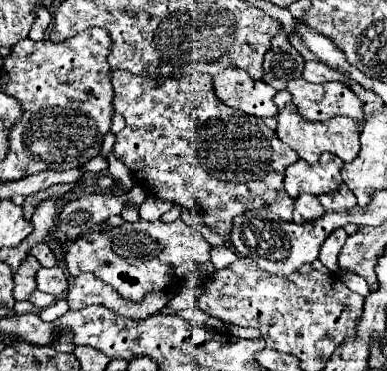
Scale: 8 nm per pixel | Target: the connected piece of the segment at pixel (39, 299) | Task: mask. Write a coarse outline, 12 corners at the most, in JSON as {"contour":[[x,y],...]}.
{"contour":[[35,291],[29,297],[31,303],[39,309],[53,305],[55,295],[45,295]]}

